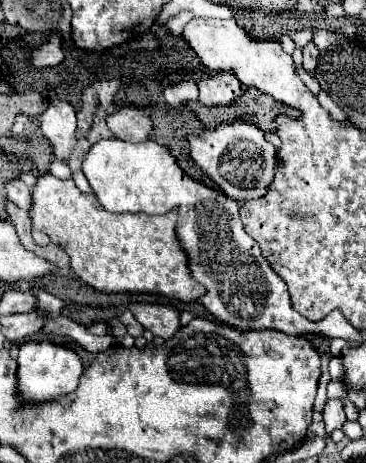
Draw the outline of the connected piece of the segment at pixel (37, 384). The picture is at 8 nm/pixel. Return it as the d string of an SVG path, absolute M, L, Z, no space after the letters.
M25 341L19 347L19 391L21 395L31 401L51 401L57 399L57 395L65 395L67 391L73 391L77 387L79 377L83 375L83 363L79 355L67 347L53 345L49 341Z

